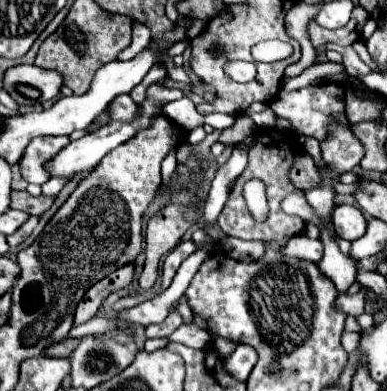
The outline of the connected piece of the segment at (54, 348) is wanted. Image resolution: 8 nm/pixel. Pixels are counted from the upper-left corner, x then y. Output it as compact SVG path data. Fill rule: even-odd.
M68 337L68 339L60 341L60 343L54 343L54 345L46 347L44 355L48 355L48 357L66 357L68 359L70 353L74 351L74 345L78 345L78 341L82 341L82 337L78 337L78 339Z

